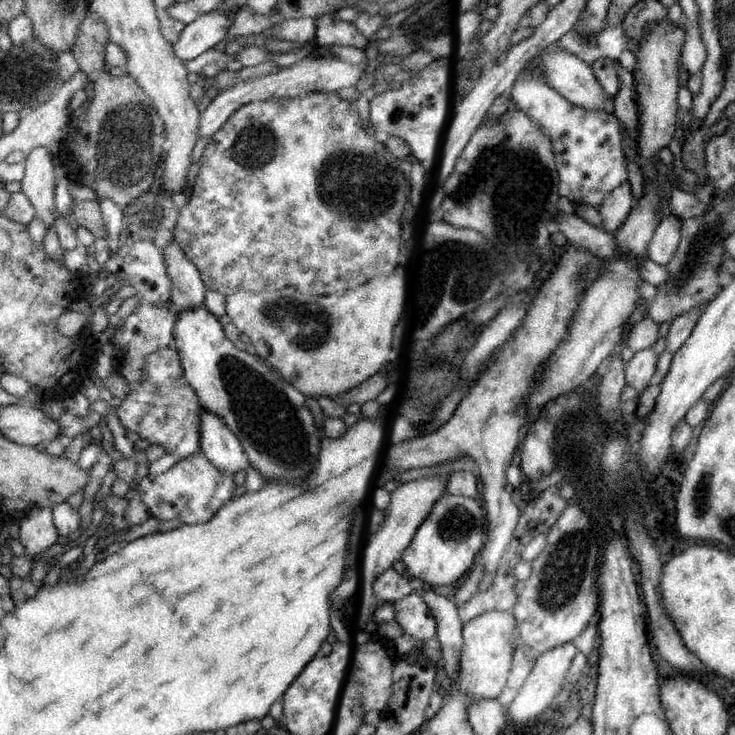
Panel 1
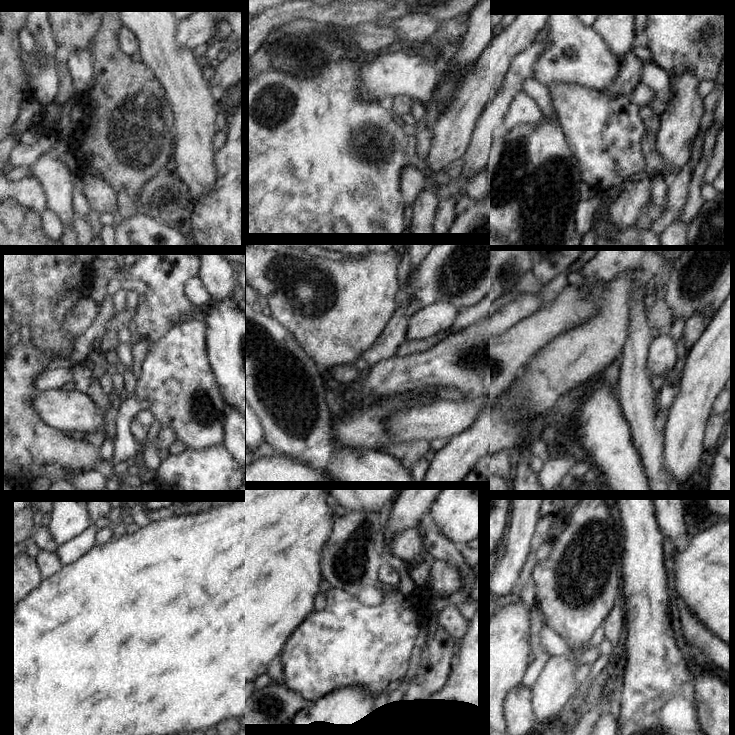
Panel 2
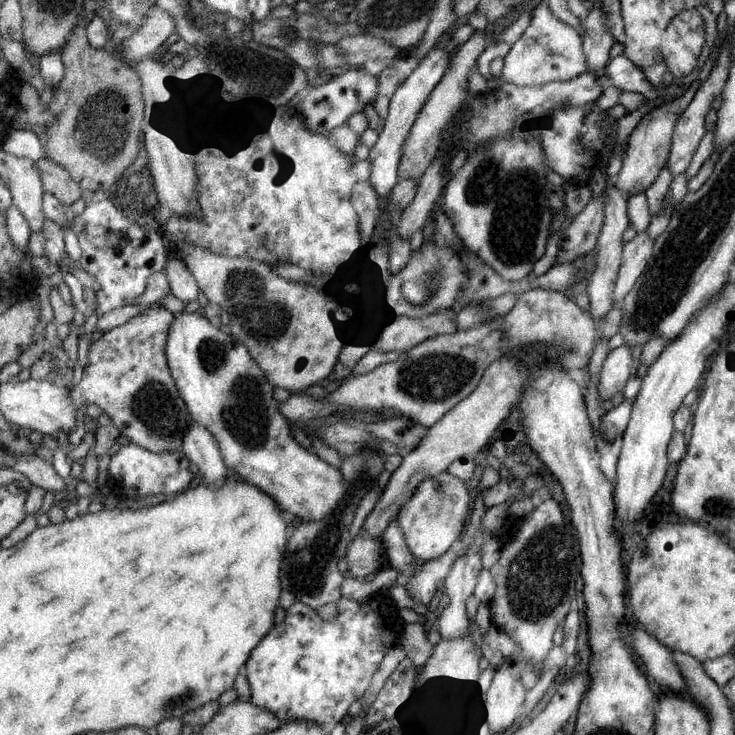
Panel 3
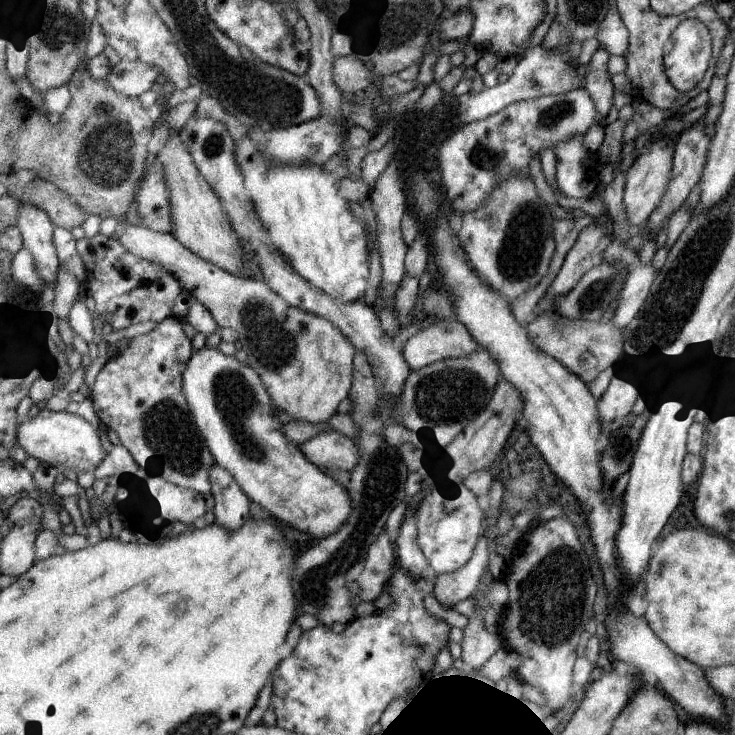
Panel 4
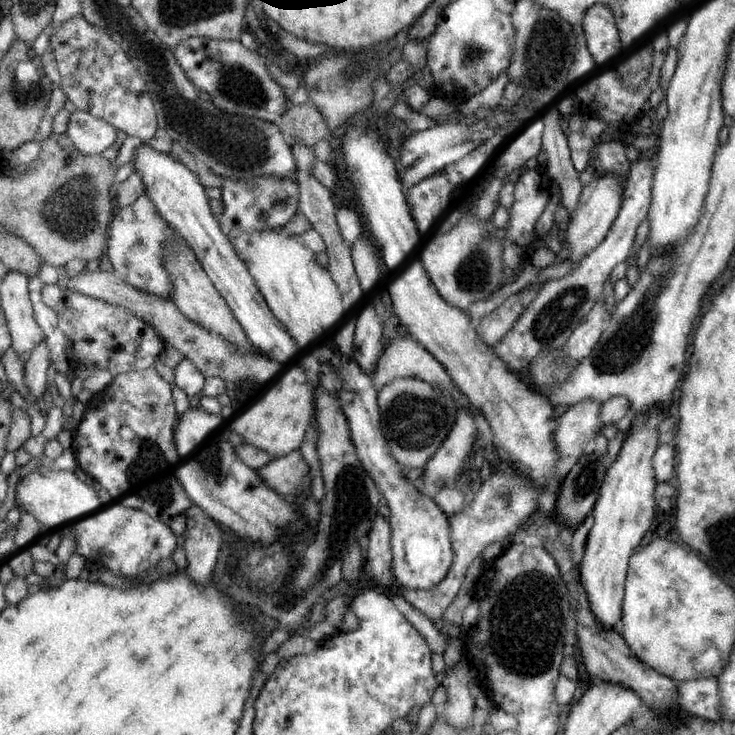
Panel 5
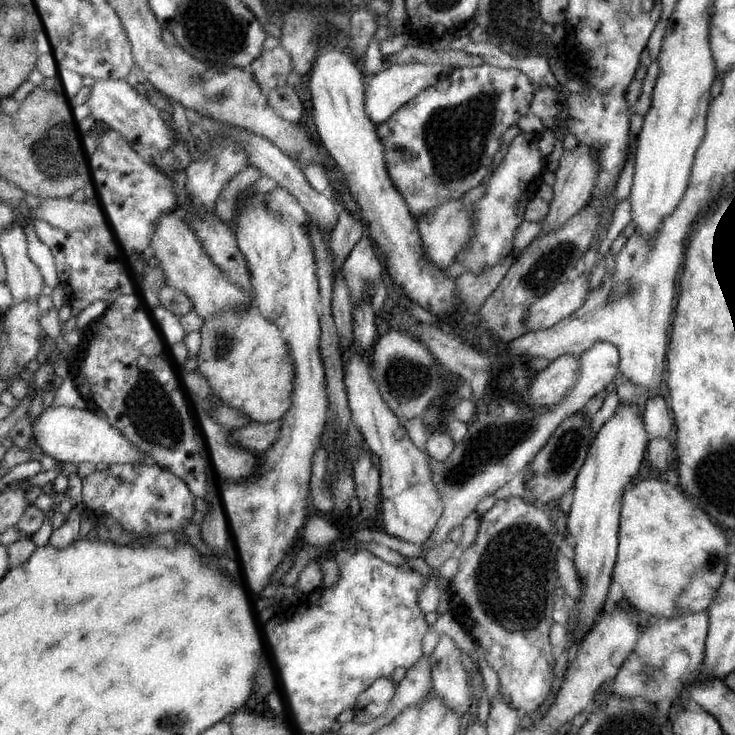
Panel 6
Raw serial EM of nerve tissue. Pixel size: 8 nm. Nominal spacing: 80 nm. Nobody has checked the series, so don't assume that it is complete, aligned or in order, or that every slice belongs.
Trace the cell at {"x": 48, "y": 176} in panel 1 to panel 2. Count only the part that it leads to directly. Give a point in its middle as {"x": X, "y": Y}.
{"x": 58, "y": 179}

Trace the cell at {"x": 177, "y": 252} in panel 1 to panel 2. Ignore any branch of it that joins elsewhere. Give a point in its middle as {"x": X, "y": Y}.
{"x": 219, "y": 276}

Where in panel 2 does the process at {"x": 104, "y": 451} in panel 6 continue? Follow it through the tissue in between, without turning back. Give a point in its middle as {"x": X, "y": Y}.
{"x": 68, "y": 411}

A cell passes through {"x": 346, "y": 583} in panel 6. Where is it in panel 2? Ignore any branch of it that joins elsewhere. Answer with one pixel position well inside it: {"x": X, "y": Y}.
{"x": 349, "y": 644}

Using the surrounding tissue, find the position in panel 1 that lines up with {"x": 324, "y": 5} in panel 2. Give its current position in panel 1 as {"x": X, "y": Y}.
{"x": 308, "y": 47}

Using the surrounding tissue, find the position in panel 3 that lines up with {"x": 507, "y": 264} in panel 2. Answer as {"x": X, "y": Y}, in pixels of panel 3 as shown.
{"x": 473, "y": 268}

